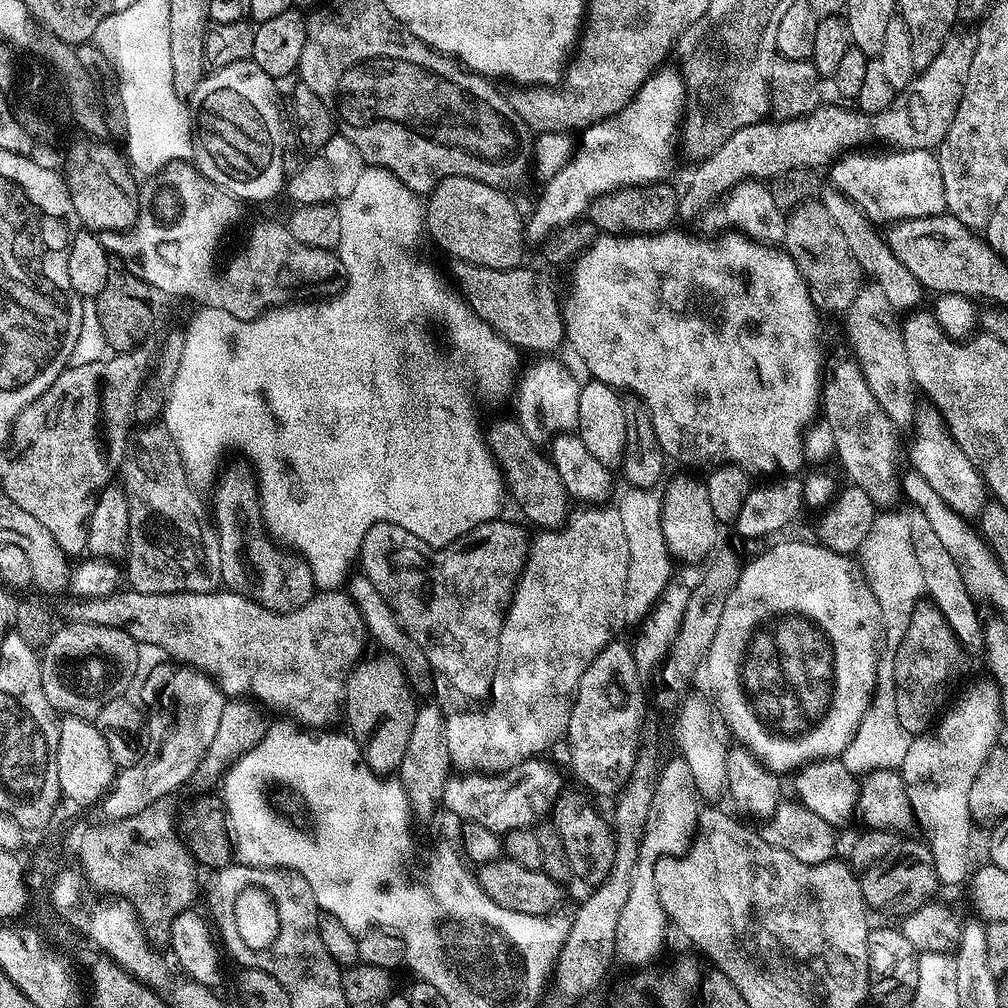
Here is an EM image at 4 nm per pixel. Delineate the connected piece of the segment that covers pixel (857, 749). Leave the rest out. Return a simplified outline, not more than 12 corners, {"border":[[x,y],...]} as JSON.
{"border":[[881,511],[858,564],[882,610],[876,690],[838,757],[854,774],[899,769],[894,654],[925,599],[907,511]]}

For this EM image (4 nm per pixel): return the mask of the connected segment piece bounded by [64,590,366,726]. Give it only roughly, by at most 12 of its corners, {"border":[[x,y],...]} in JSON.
{"border":[[344,590],[271,612],[242,592],[72,598],[252,697],[324,726],[365,651]]}

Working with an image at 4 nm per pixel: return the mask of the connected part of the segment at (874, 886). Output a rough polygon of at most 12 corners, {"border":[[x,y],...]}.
{"border":[[901,839],[859,877],[873,913],[903,918],[938,889],[923,839]]}

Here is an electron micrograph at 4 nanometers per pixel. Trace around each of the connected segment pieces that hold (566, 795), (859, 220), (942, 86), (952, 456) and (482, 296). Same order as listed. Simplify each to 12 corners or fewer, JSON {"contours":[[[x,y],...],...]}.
{"contours":[[[579,787],[550,813],[570,870],[588,886],[614,866],[611,823]],[[833,188],[821,193],[863,275],[893,311],[915,309],[924,289],[875,232]],[[953,31],[903,98],[871,117],[896,150],[939,146],[958,111],[976,38]],[[931,406],[911,467],[969,522],[990,503],[981,469]],[[465,260],[451,279],[484,320],[552,354],[565,343],[550,277]]]}

